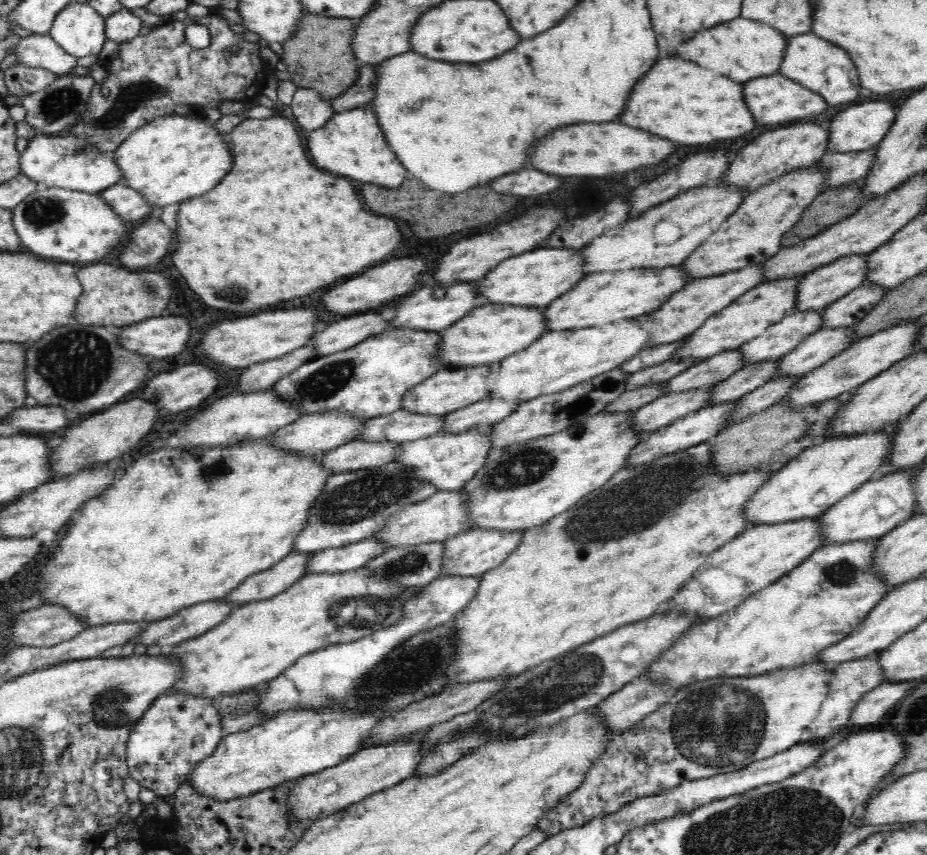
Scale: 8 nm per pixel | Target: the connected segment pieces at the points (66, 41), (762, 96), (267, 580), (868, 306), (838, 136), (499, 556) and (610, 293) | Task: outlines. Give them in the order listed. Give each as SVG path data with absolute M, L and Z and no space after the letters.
M72 1L56 14L48 34L72 56L97 56L107 38L105 18L87 3Z
M762 76L760 80L750 80L744 84L744 98L748 100L748 108L752 108L752 116L756 116L756 124L788 124L800 122L804 118L812 118L824 112L828 106L822 96L802 88L800 84L788 80L786 76Z
M293 550L267 571L249 576L224 598L224 602L241 606L266 600L284 592L284 589L292 586L305 575L305 569L308 568L308 562L312 560L312 556L313 553Z
M862 283L846 296L829 304L822 314L822 327L855 326L886 296L888 290L874 283Z
M871 100L860 104L854 103L854 106L842 110L832 122L826 122L828 126L828 149L837 153L866 151L870 147L876 148L881 140L896 120L898 102L894 104L892 100Z
M476 527L451 536L444 543L444 560L441 561L441 574L458 575L461 578L483 575L500 566L520 544L523 531L477 530Z
M672 266L636 268L632 272L596 272L596 276L586 276L576 288L572 288L572 292L565 292L544 308L544 326L550 331L572 331L648 315L690 282L684 270Z

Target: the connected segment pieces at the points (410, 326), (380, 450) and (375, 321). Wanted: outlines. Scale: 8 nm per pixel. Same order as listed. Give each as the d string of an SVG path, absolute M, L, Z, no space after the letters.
M460 282L454 286L434 284L434 286L424 286L420 290L416 290L406 304L400 304L392 326L406 328L406 330L442 332L479 305L478 294L476 294L478 288L472 284L474 282L470 282L470 284Z
M353 440L322 456L320 466L326 467L330 475L379 467L393 462L400 446L400 443L384 441L370 443Z
M378 312L348 316L326 330L318 330L308 346L316 346L316 356L328 356L342 350L353 348L367 338L376 336L388 328L388 320L382 318Z

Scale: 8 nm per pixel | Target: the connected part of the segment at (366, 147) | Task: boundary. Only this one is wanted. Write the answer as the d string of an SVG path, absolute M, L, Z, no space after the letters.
M366 106L334 113L324 126L310 131L306 146L316 166L332 174L388 188L400 186L406 178L404 166L398 162L396 154L390 150L382 136L376 114Z

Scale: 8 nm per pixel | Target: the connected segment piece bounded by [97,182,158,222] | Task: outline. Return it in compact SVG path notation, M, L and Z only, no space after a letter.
M122 182L97 192L97 195L110 203L116 215L126 222L146 219L152 216L152 212L158 212L154 206L146 203L146 198L138 191L132 190Z

